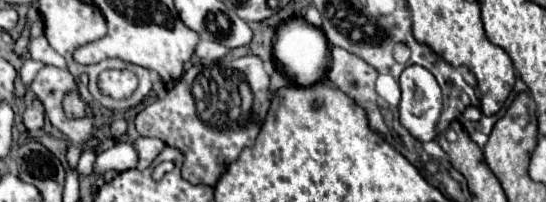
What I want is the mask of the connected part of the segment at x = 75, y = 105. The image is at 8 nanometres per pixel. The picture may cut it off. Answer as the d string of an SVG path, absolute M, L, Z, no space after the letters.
M67 93L63 97L63 111L69 119L81 119L87 113L87 103L83 103L83 97L79 93Z

